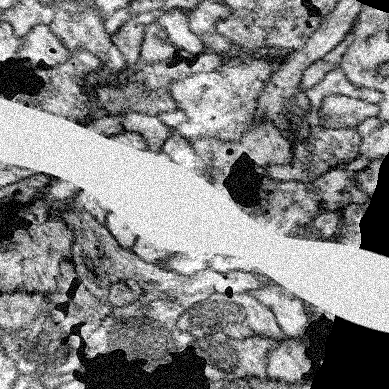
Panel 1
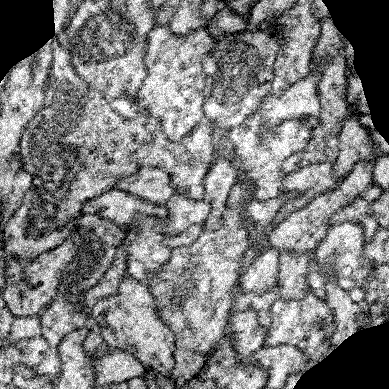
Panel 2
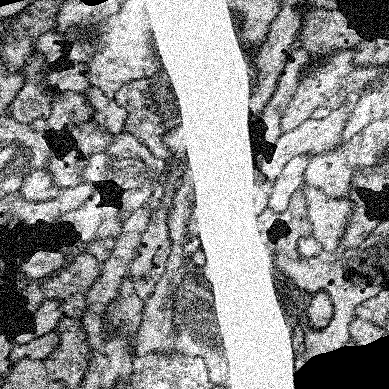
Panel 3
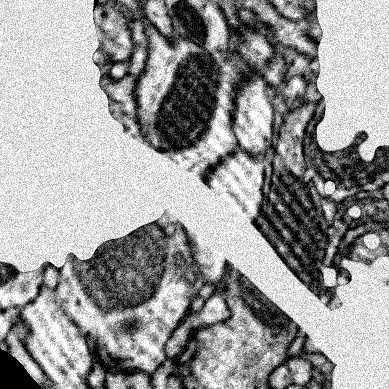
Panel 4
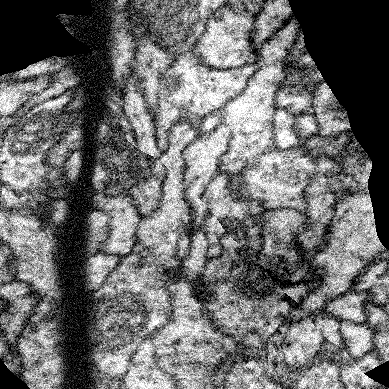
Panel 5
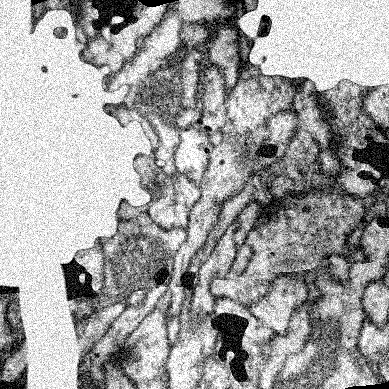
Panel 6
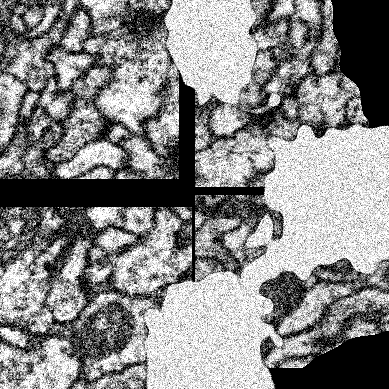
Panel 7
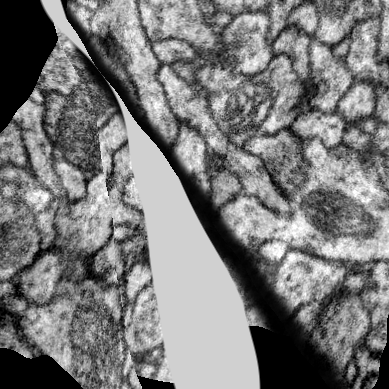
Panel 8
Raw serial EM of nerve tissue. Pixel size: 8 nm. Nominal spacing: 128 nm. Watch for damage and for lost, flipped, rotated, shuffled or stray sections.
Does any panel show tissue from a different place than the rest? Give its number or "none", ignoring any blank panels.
4

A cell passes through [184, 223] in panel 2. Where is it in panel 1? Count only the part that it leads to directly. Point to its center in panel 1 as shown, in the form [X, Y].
[154, 133]

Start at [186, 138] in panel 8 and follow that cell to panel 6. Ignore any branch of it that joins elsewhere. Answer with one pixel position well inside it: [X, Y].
[185, 367]

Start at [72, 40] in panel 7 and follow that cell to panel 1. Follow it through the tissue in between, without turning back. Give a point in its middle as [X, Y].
[202, 18]

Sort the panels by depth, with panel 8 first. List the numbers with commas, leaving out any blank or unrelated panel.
8, 3, 6, 5, 7, 1, 2

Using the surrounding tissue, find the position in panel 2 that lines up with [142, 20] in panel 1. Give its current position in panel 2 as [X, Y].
[293, 259]

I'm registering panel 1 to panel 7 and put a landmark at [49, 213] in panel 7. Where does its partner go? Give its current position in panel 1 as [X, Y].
[70, 99]

